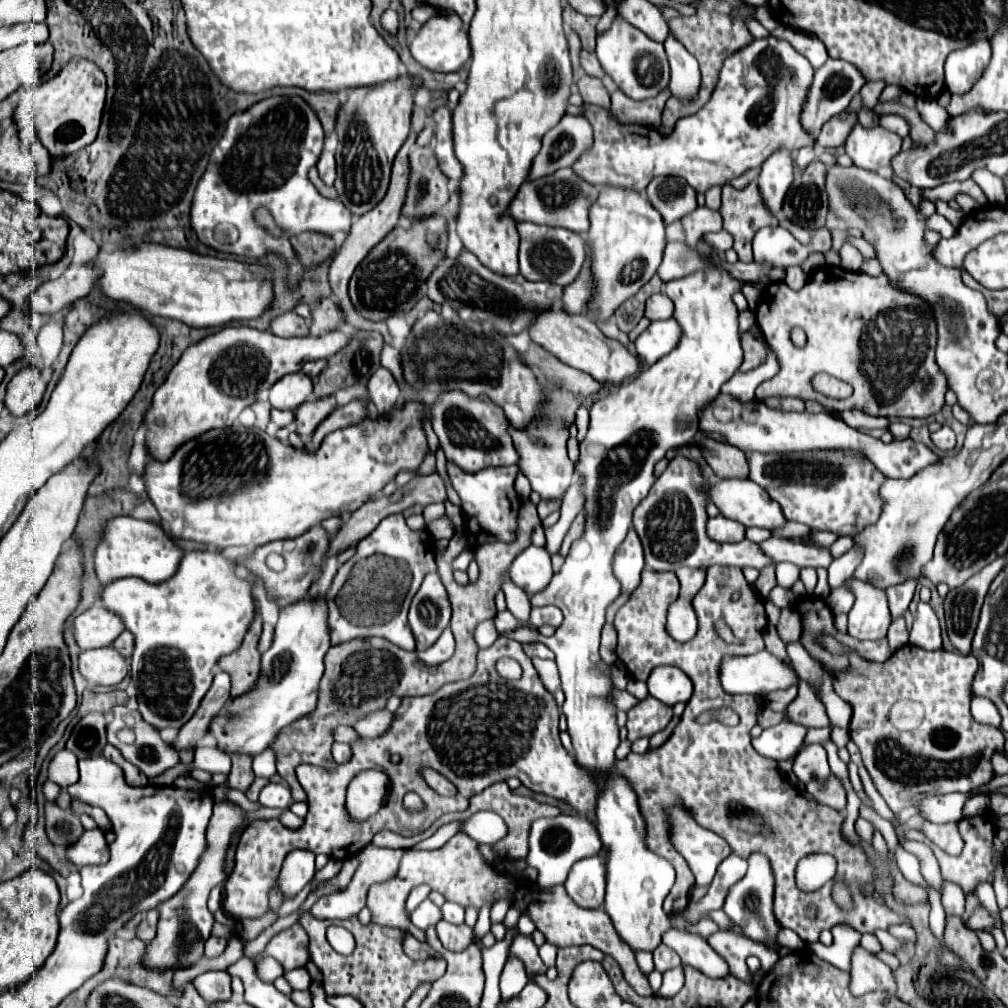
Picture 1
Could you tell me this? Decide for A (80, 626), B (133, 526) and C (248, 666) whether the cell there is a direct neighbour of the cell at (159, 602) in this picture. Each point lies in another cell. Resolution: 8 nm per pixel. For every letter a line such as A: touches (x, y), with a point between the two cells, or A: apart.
A: touches (114, 612)
B: touches (147, 580)
C: touches (240, 646)

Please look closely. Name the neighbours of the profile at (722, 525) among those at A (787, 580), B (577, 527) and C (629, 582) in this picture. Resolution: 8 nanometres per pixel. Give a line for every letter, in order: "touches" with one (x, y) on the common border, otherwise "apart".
A: apart
B: apart
C: apart

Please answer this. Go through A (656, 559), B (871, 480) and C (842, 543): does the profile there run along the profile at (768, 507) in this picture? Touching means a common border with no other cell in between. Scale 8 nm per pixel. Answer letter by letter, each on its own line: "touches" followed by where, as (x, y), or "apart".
A: touches (706, 493)
B: touches (770, 497)
C: apart

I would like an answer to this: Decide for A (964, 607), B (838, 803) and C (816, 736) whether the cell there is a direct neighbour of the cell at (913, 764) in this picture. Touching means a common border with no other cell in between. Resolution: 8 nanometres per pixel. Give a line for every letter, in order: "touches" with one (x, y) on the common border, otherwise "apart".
A: touches (962, 653)
B: apart
C: apart

